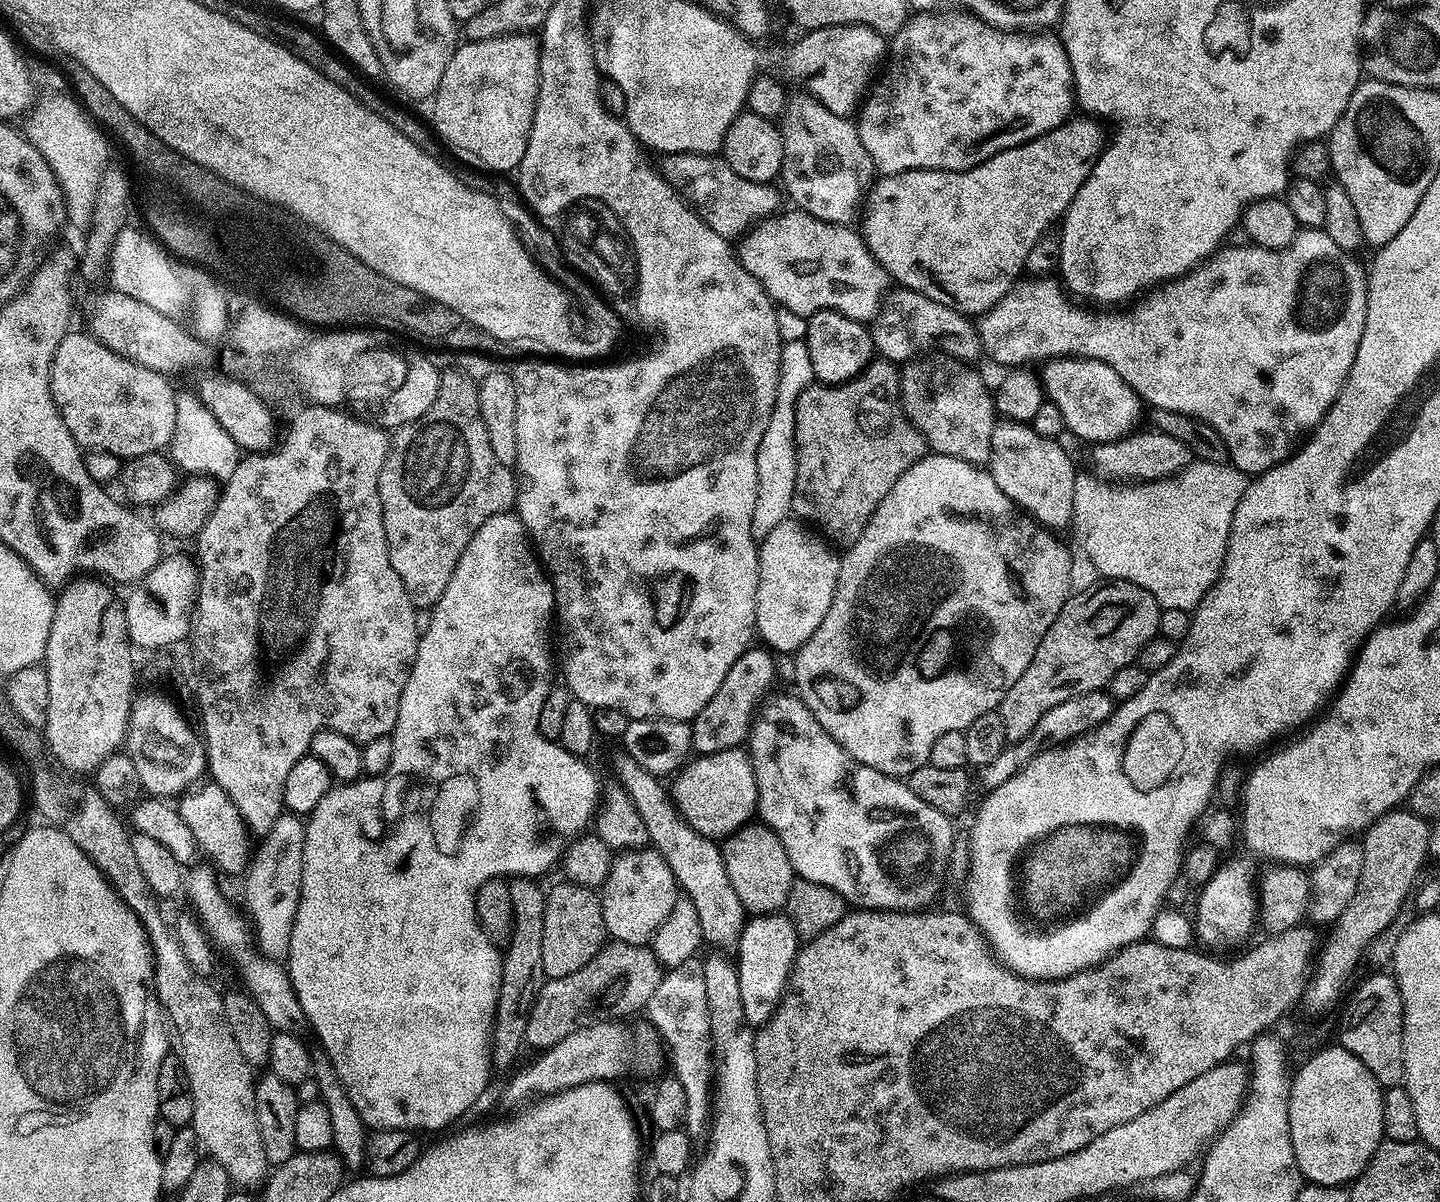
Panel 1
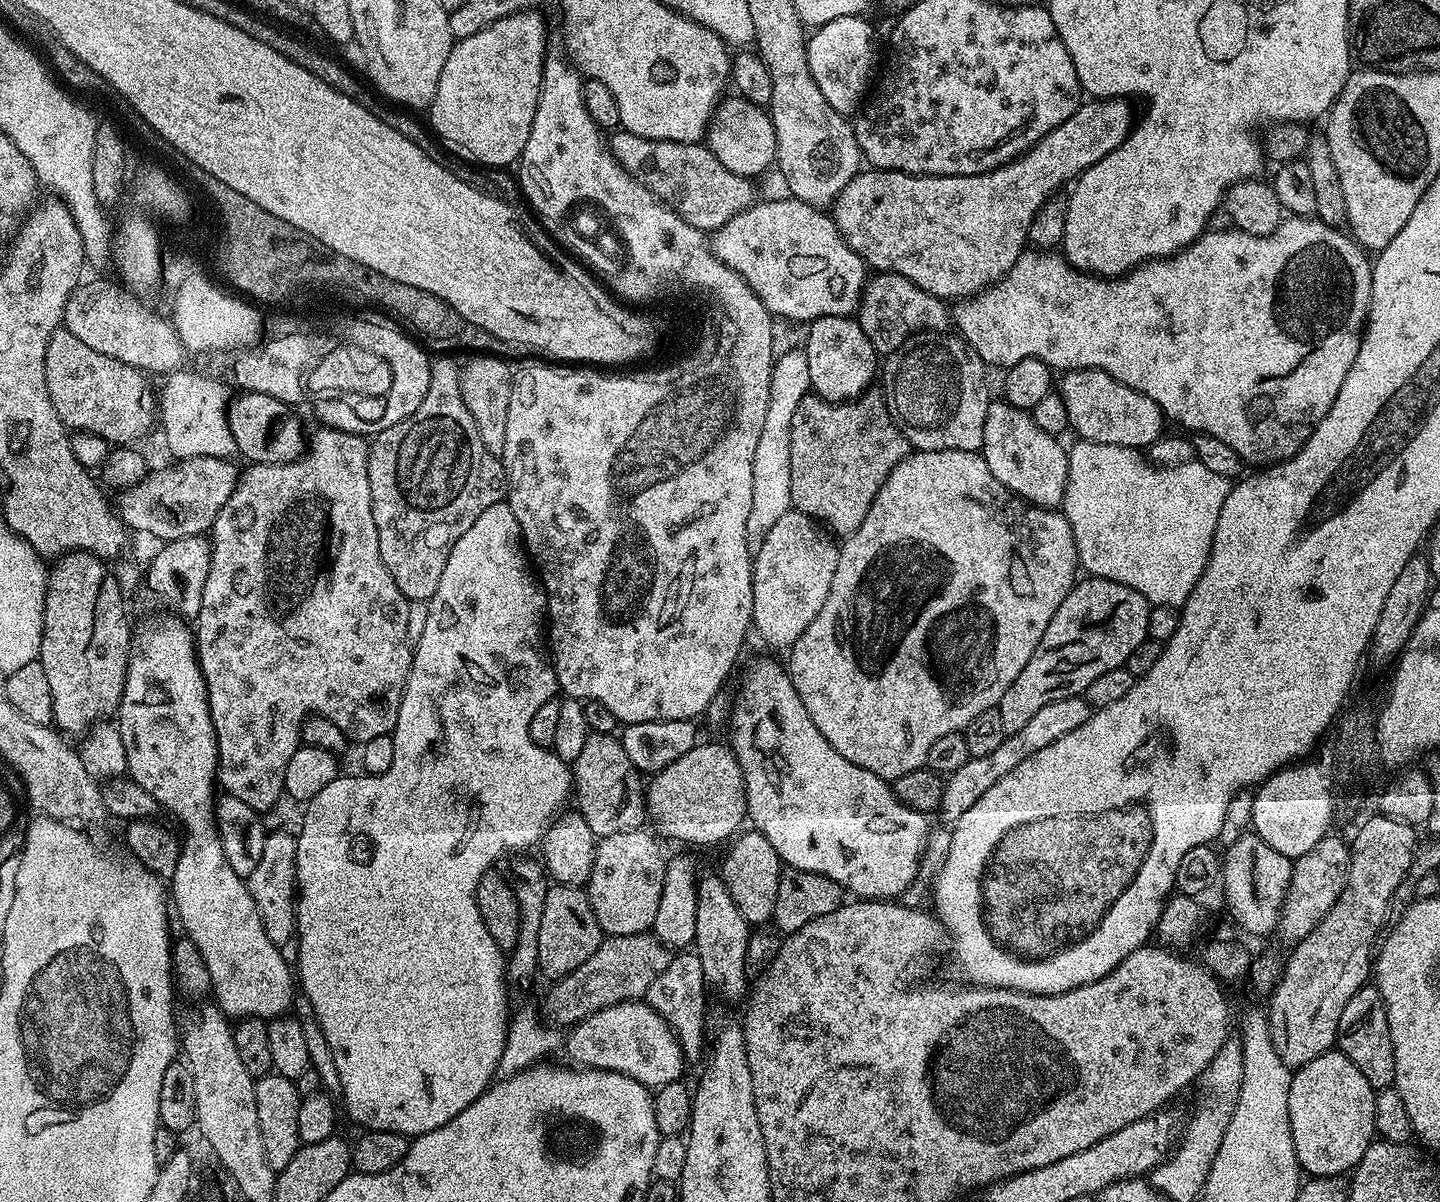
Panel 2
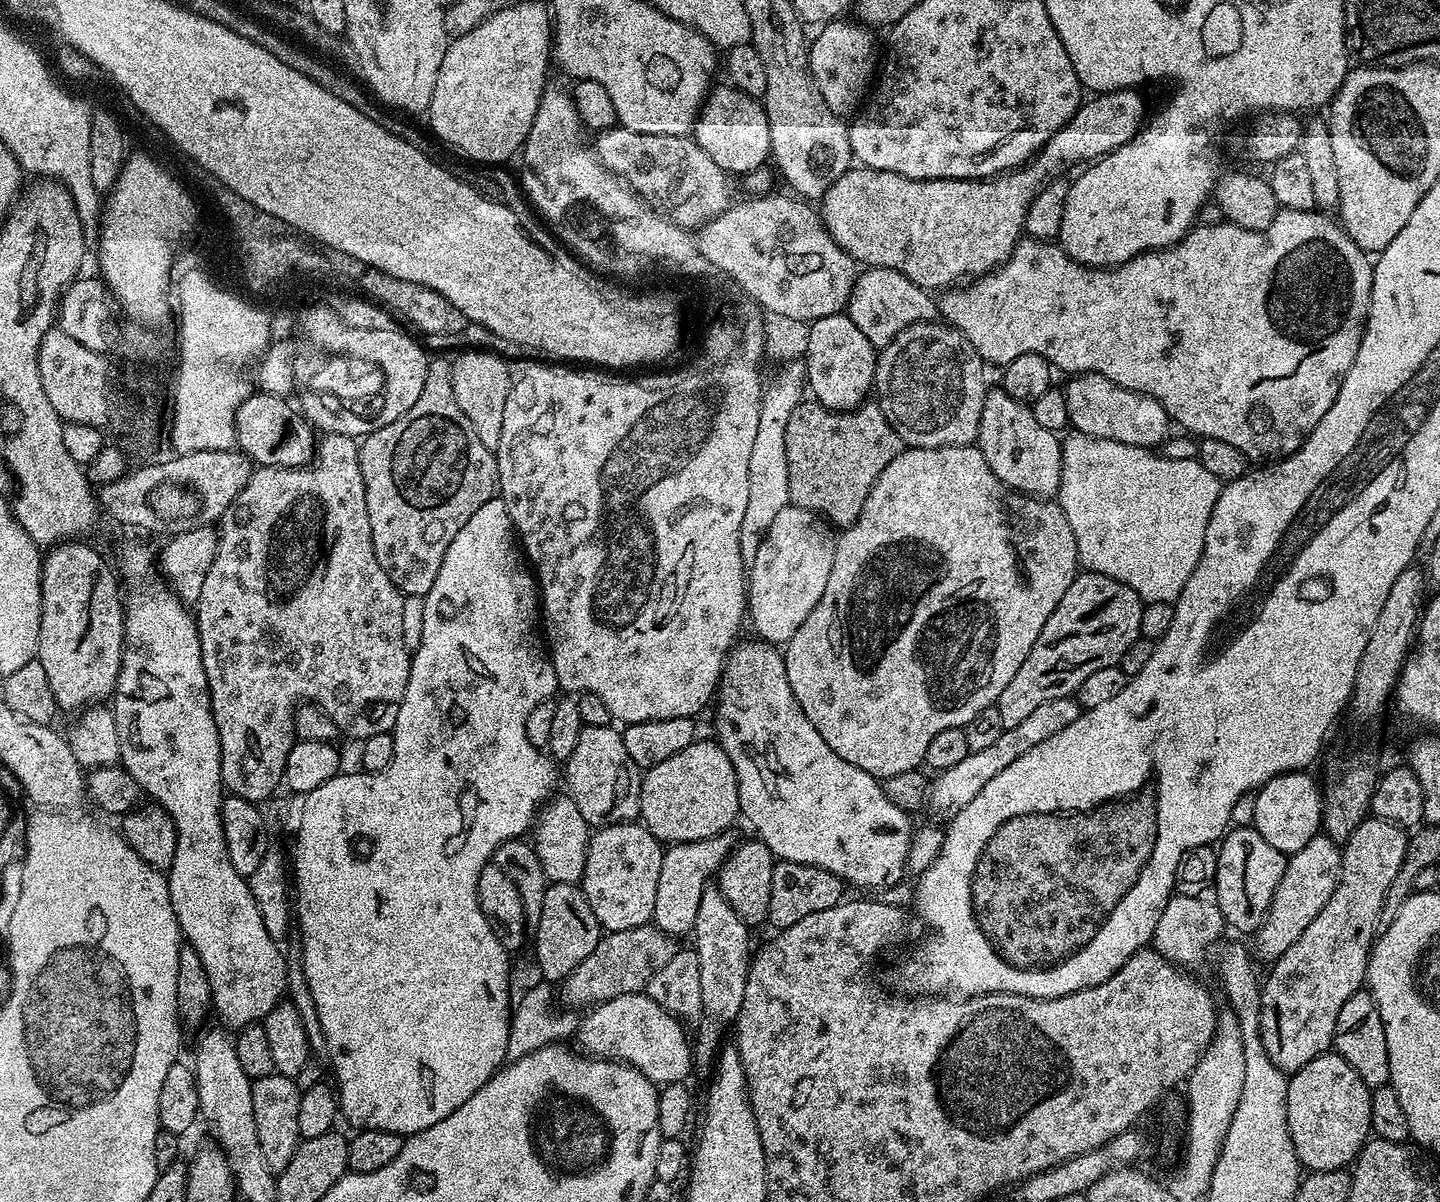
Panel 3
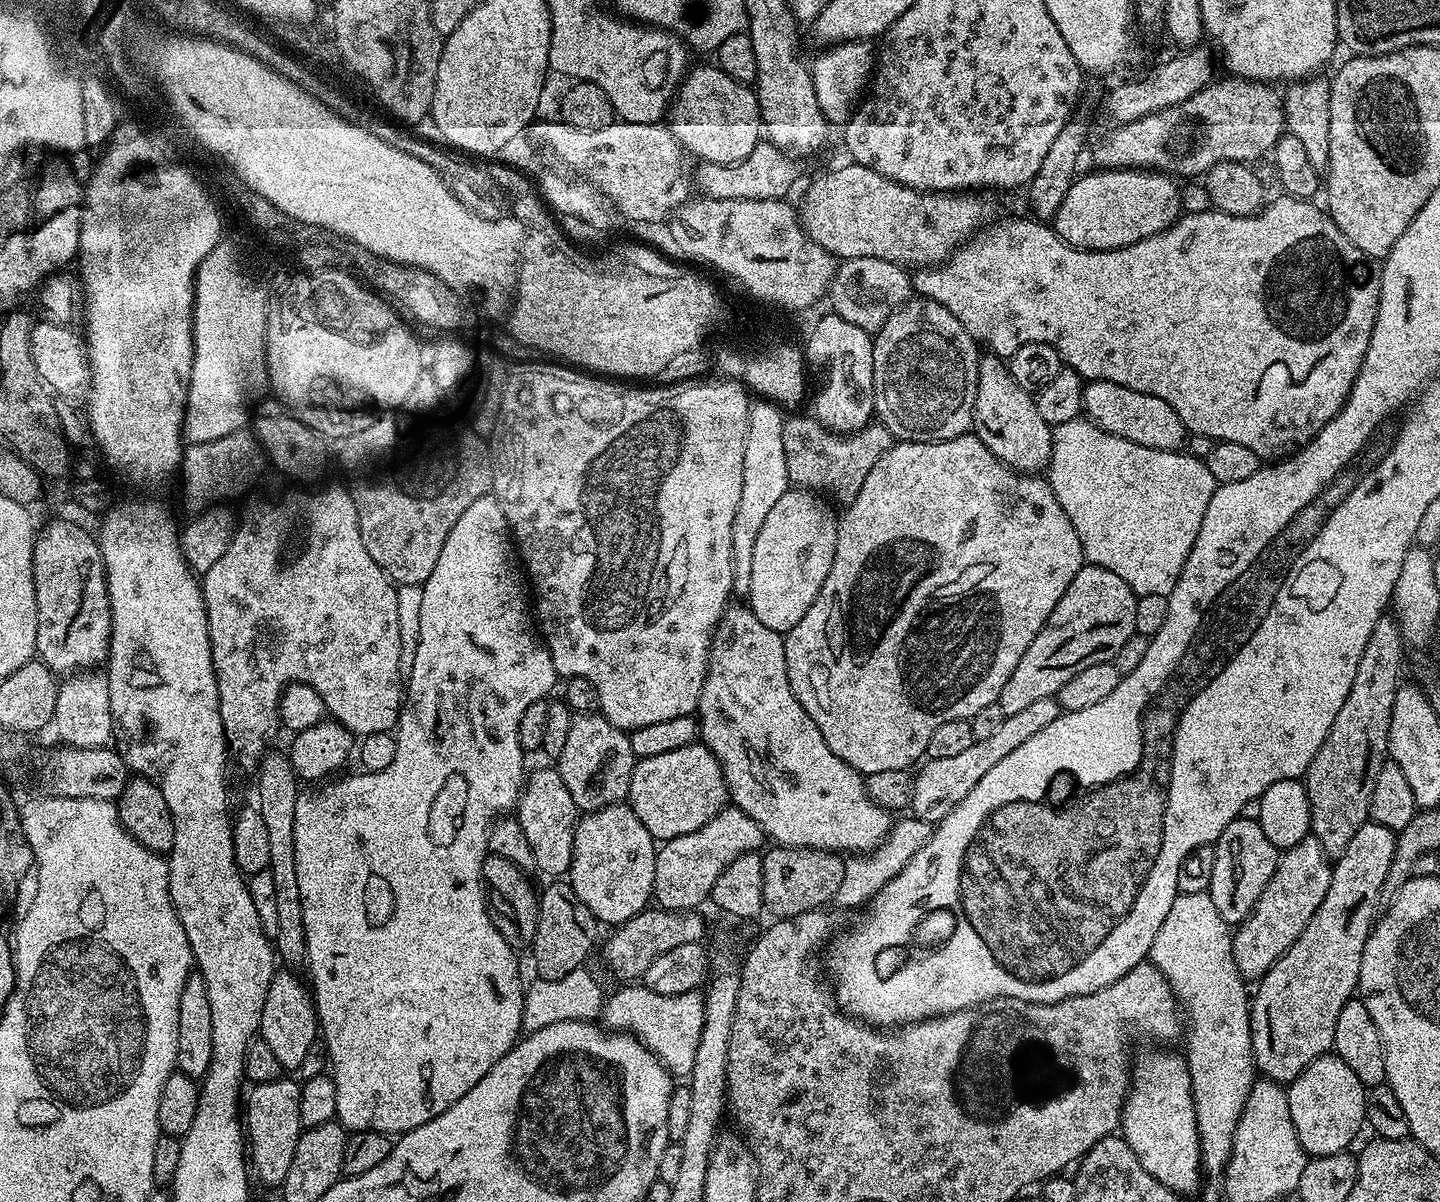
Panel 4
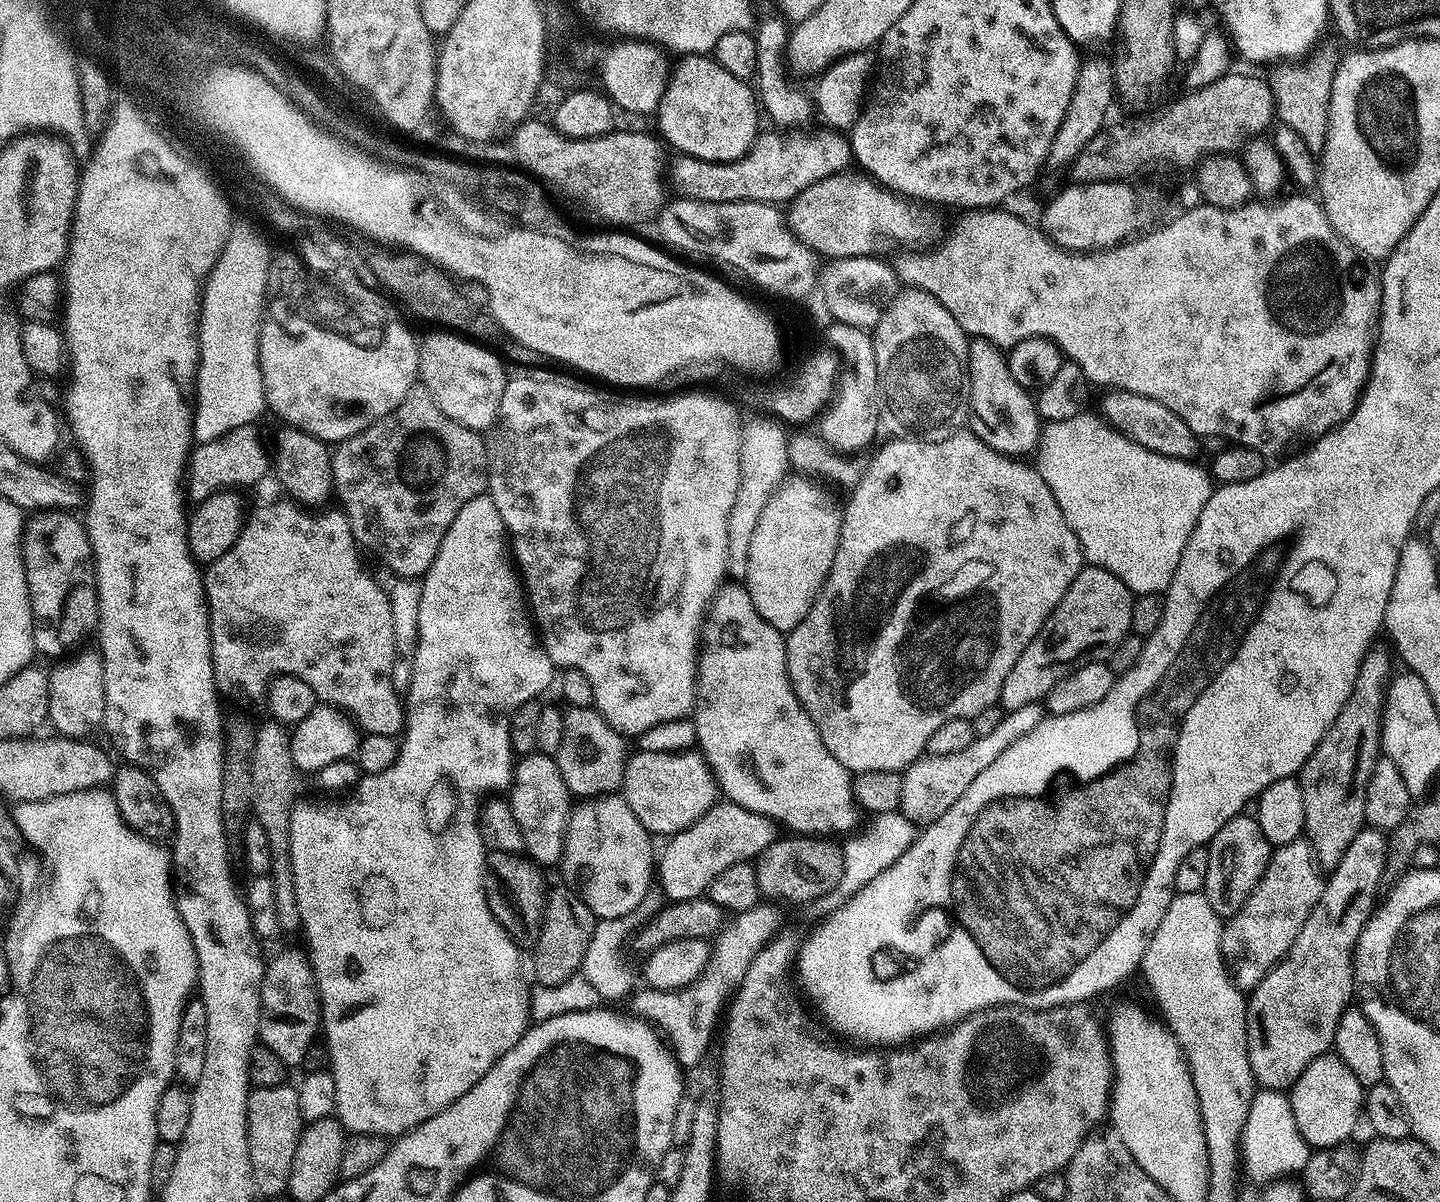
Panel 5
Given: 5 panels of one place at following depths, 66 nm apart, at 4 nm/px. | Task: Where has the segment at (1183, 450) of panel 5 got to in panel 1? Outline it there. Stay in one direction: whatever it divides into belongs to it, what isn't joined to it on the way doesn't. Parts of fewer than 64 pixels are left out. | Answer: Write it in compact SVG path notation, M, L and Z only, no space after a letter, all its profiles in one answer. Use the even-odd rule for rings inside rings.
M1061 357L1047 361L1040 372L1041 384L1049 403L1058 406L1065 429L1089 444L1104 444L1129 436L1139 427L1143 401L1116 370L1101 360Z

